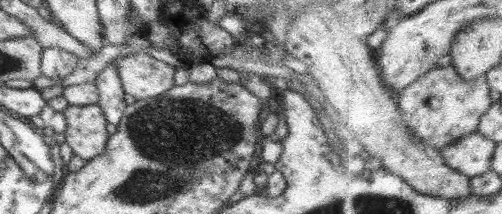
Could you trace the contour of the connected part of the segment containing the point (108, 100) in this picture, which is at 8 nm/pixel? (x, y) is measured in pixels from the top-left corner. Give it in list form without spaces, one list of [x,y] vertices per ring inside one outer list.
[[[115,63],[106,64],[106,68],[97,75],[95,86],[99,91],[98,107],[102,109],[106,121],[117,126],[127,105],[124,102],[125,91]]]

